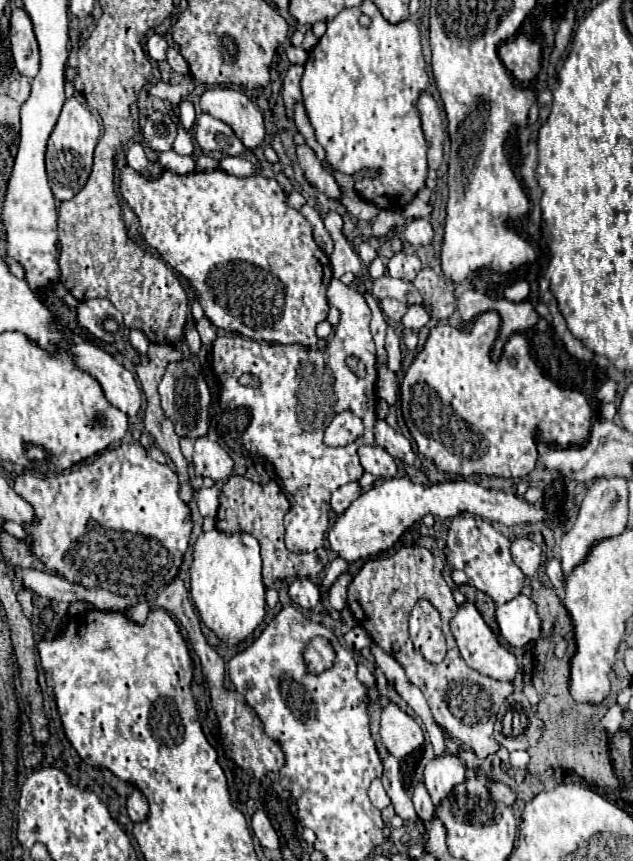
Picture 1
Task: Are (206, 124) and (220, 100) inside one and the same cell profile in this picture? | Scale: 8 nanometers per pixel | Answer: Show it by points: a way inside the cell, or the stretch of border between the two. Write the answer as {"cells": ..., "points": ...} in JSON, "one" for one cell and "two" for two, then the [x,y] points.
{"cells":"two","points":[[200,112],[208,113],[208,115],[212,115],[212,117],[220,119],[220,121],[229,125],[247,149]]}

